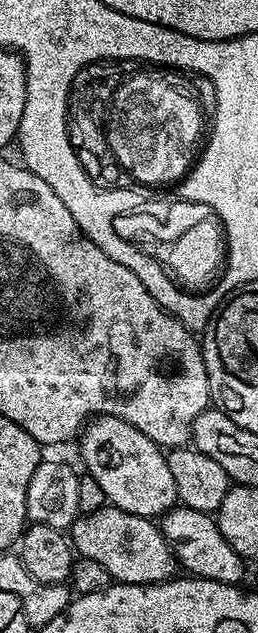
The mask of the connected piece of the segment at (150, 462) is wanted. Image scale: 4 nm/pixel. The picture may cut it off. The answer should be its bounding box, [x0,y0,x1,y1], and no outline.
[80,416,178,519]

